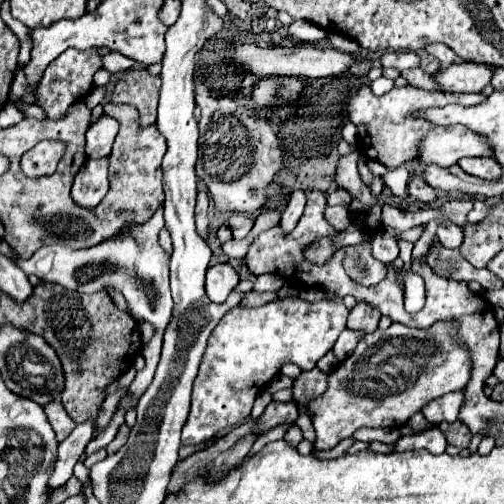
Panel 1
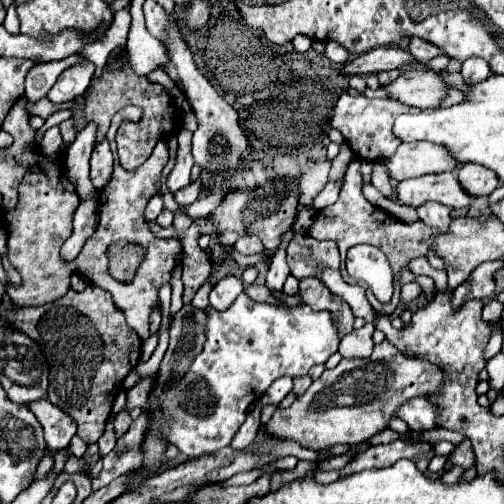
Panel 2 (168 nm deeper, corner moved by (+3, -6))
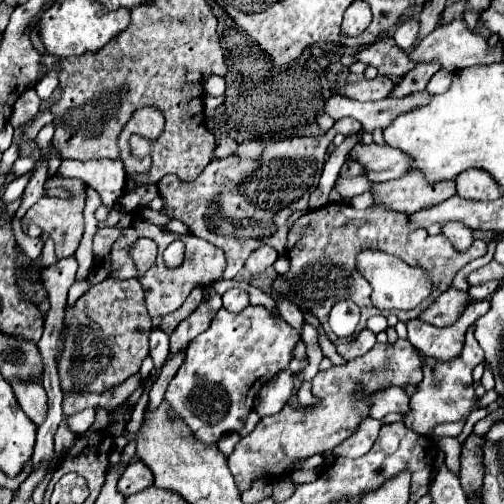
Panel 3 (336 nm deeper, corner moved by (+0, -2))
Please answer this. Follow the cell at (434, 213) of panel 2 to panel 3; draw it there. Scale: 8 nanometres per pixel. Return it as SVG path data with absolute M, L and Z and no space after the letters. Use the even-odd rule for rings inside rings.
M449 221L449 223L445 223L445 225L441 227L441 233L443 233L443 235L453 243L453 247L459 249L459 251L467 249L467 247L473 243L471 229L465 227L463 223L453 223L453 221Z

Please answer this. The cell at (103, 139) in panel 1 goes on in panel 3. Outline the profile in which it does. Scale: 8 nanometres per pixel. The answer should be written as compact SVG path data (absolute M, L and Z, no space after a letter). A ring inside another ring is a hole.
M63 159L59 165L57 175L61 177L77 177L81 181L85 181L89 187L93 187L99 195L103 205L113 207L121 197L123 197L123 189L125 189L125 169L121 159L93 159L93 161L75 161L75 159Z

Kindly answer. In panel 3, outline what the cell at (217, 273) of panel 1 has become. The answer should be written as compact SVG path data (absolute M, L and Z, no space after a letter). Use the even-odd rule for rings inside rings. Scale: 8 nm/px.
M233 287L233 289L227 289L227 291L223 293L223 307L225 307L227 311L239 313L239 311L245 309L247 305L249 305L249 297L247 297L247 293L245 293L243 289Z

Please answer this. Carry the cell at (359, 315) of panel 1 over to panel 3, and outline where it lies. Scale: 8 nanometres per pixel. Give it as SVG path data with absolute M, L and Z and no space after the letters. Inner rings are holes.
M363 329L353 341L345 343L345 345L339 345L337 347L337 353L345 359L345 361L351 361L359 355L365 355L367 351L371 351L371 347L375 345L375 333L369 331L369 329Z

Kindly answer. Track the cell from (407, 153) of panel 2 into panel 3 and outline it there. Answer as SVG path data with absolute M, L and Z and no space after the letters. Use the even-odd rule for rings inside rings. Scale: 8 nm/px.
M375 143L355 145L349 157L359 161L367 169L367 179L375 183L399 179L401 175L409 173L409 155L387 145L385 147L379 147Z

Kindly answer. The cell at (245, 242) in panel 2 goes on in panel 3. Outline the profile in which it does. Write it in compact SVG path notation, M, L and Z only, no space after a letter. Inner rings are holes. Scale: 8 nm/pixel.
M265 245L265 247L259 247L257 251L253 251L253 255L249 255L249 259L245 261L245 269L251 273L251 275L257 275L257 273L263 273L265 269L269 269L277 259L277 251L273 251L273 247Z

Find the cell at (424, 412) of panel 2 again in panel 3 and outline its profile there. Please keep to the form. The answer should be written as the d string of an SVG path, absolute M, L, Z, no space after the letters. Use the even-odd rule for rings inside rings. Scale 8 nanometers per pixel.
M387 387L385 393L375 393L371 403L371 417L375 419L383 419L389 413L401 413L407 415L409 413L409 397L405 391L397 389L397 387Z

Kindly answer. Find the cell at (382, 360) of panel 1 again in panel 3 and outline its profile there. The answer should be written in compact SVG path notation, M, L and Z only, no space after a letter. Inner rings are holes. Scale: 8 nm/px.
M397 339L393 345L391 343L377 343L373 347L373 351L353 359L353 361L347 361L345 365L339 365L339 367L331 367L327 371L319 371L313 379L313 397L319 399L319 403L315 405L301 405L301 407L291 407L289 403L277 413L277 415L267 415L263 417L257 427L253 429L253 433L249 433L247 437L243 437L235 451L227 457L229 461L229 469L233 473L233 477L237 479L237 485L241 491L249 489L253 483L253 479L266 478L273 479L281 477L285 473L289 473L291 469L291 463L295 459L303 459L303 457L309 457L309 455L315 455L315 453L329 453L333 451L337 445L341 445L345 439L349 439L357 427L361 425L363 419L369 417L369 401L367 397L371 397L373 393L377 391L383 391L391 385L395 387L409 387L409 385L419 385L423 379L423 367L421 367L421 359L419 355L415 353L415 347L407 341L407 339Z

